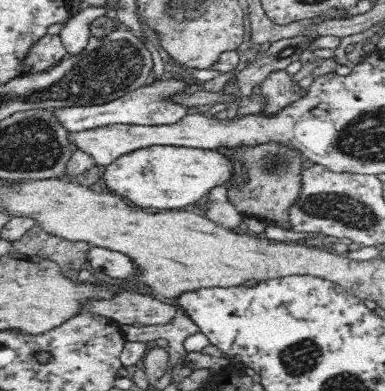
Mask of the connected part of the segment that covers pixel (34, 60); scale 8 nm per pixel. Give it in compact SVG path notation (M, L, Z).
M45 34L30 45L20 67L21 73L41 73L49 70L67 56L60 35Z

